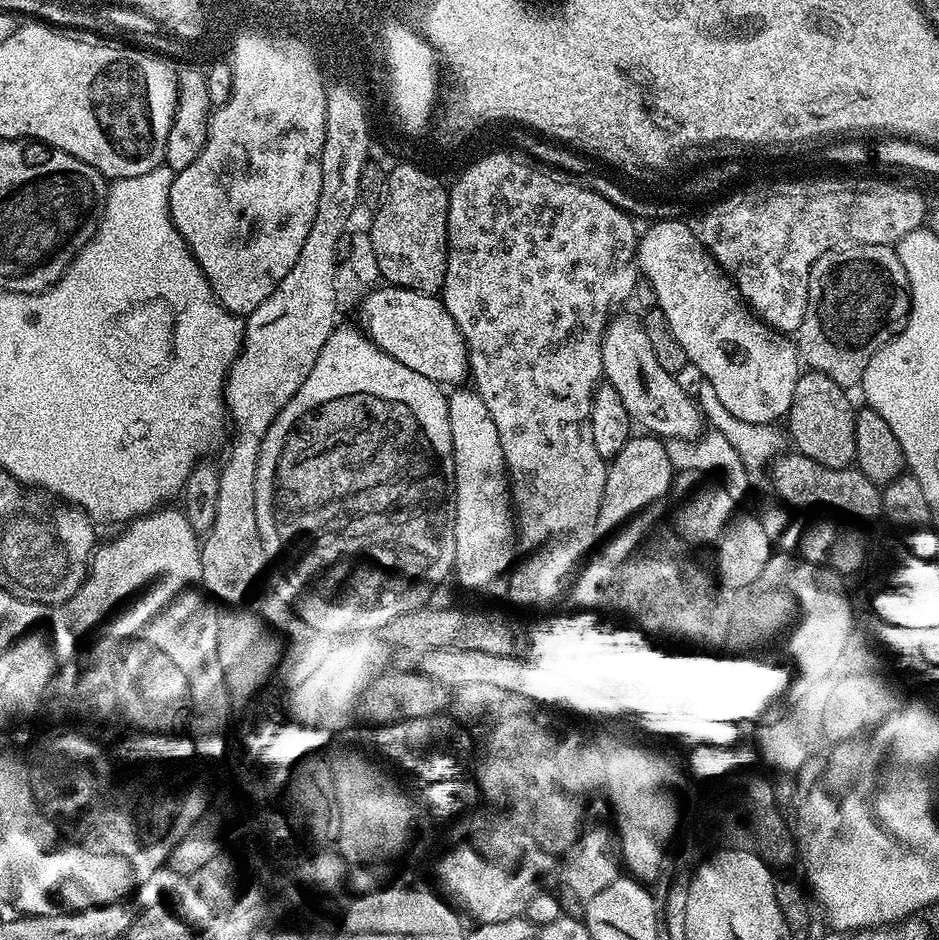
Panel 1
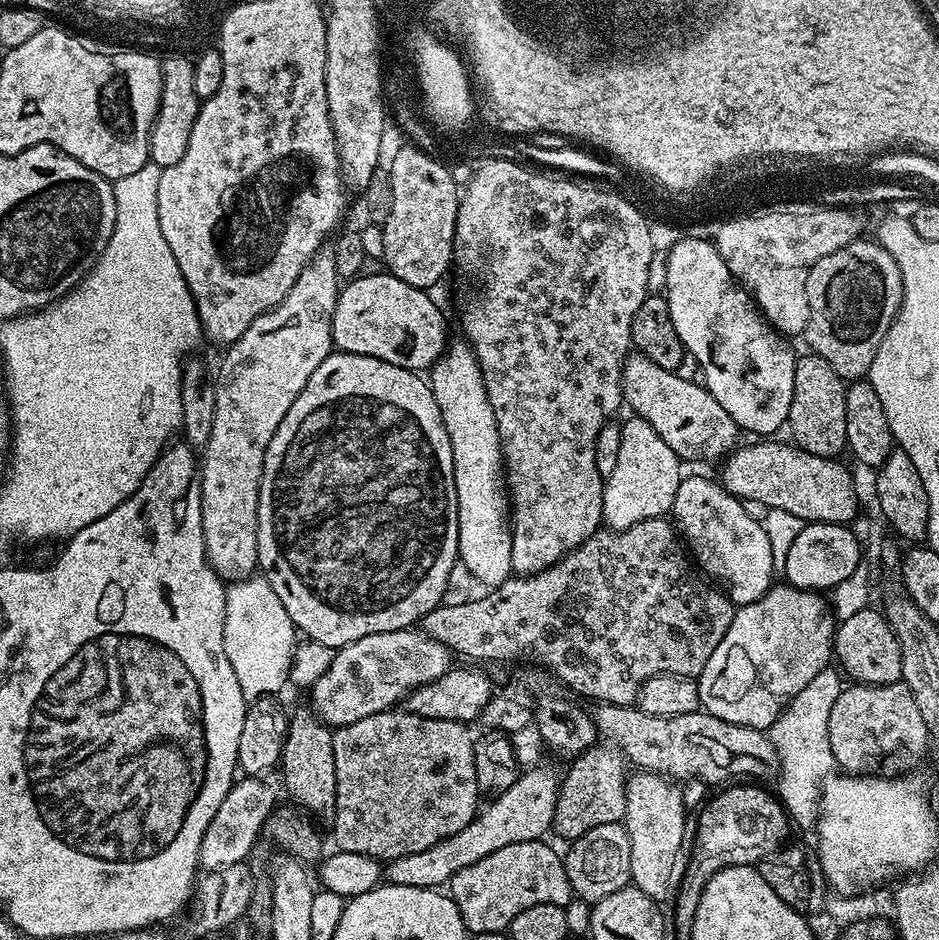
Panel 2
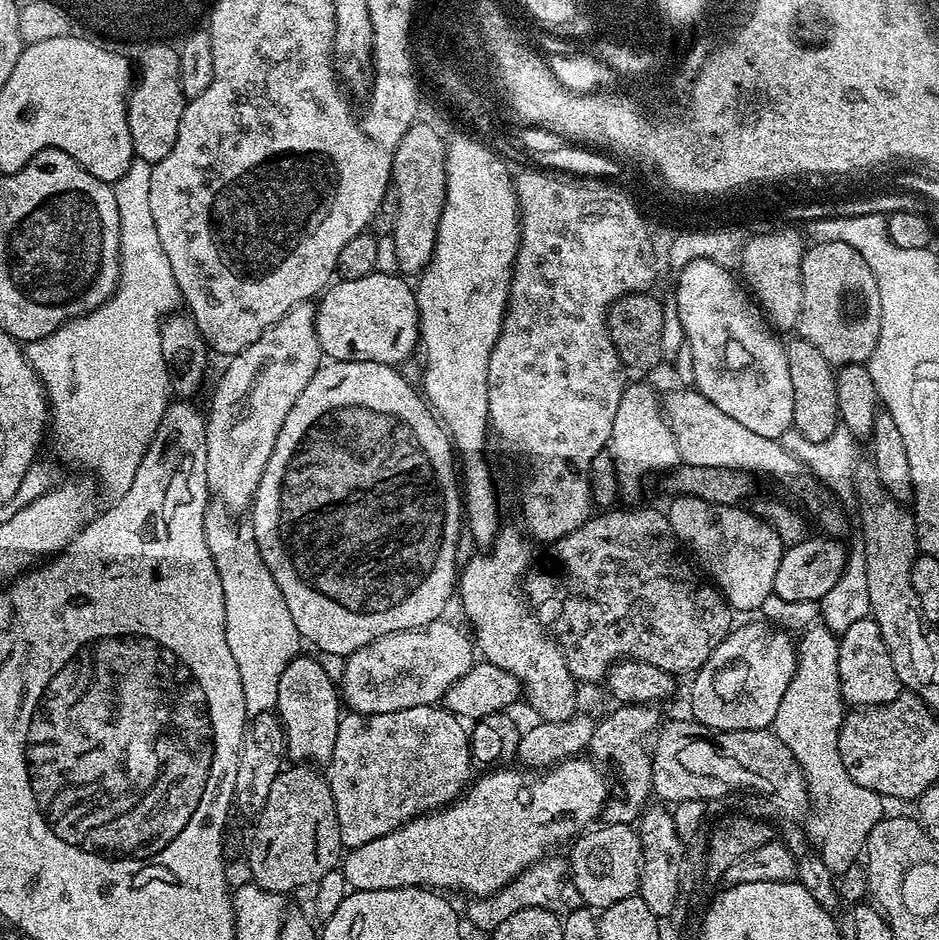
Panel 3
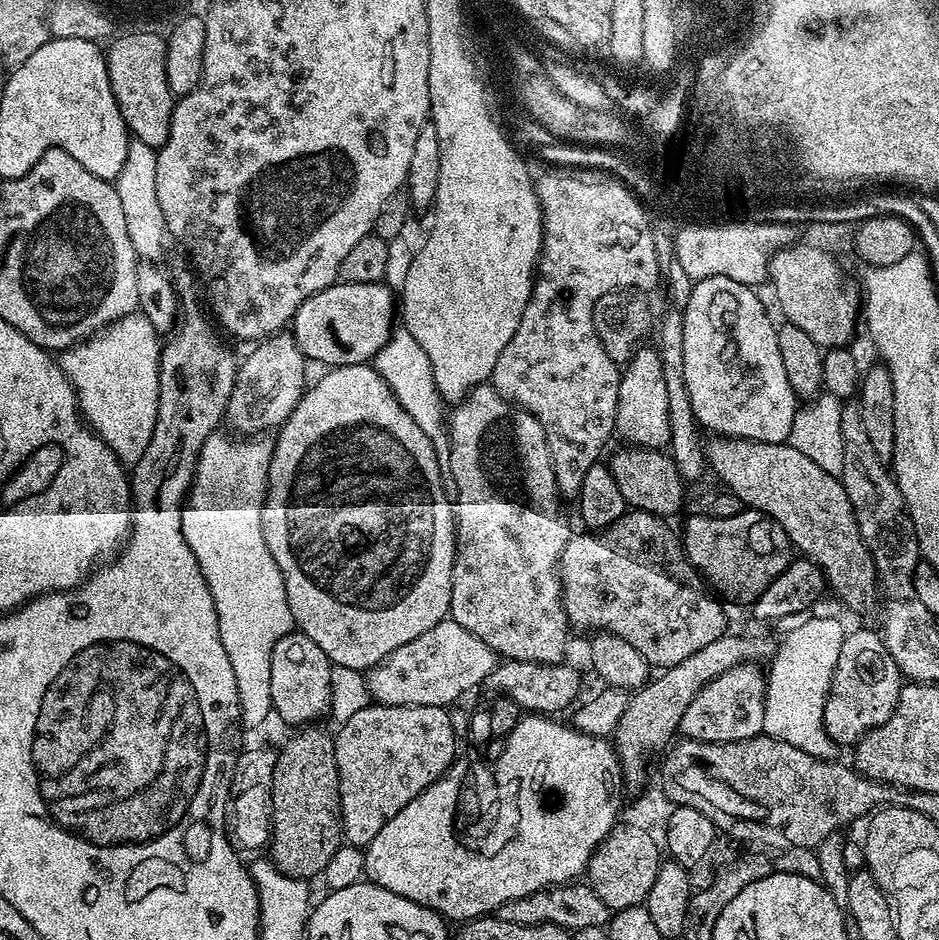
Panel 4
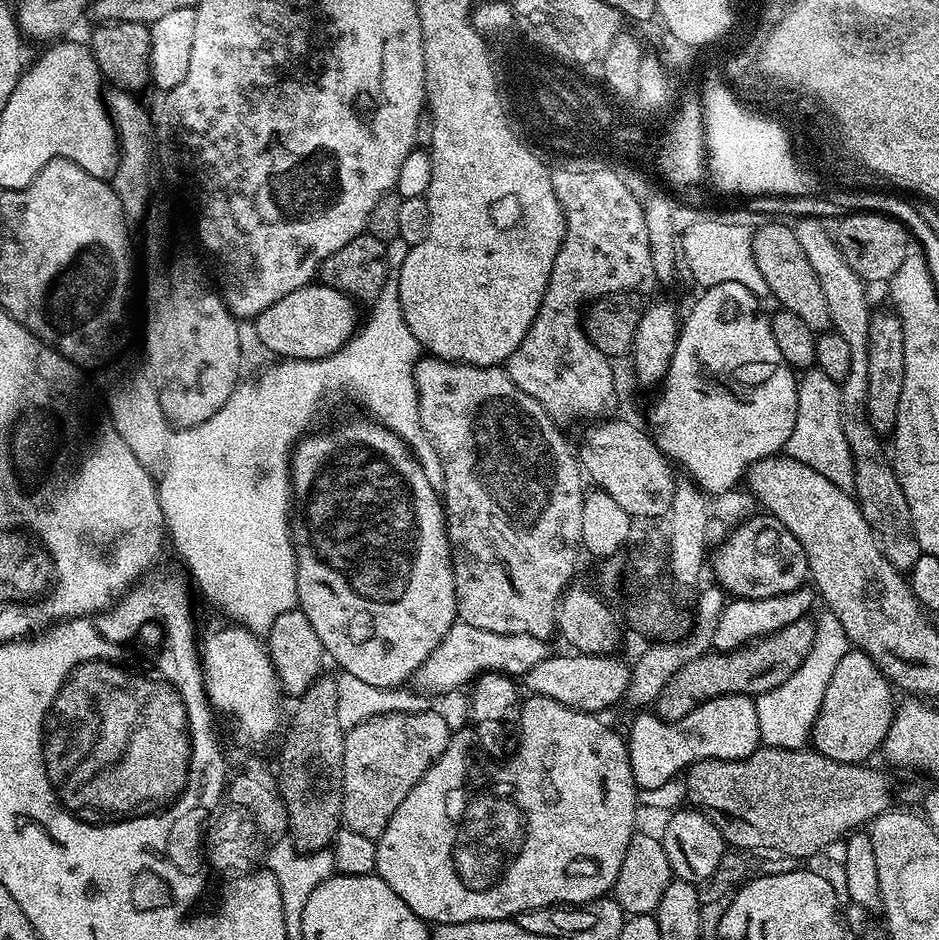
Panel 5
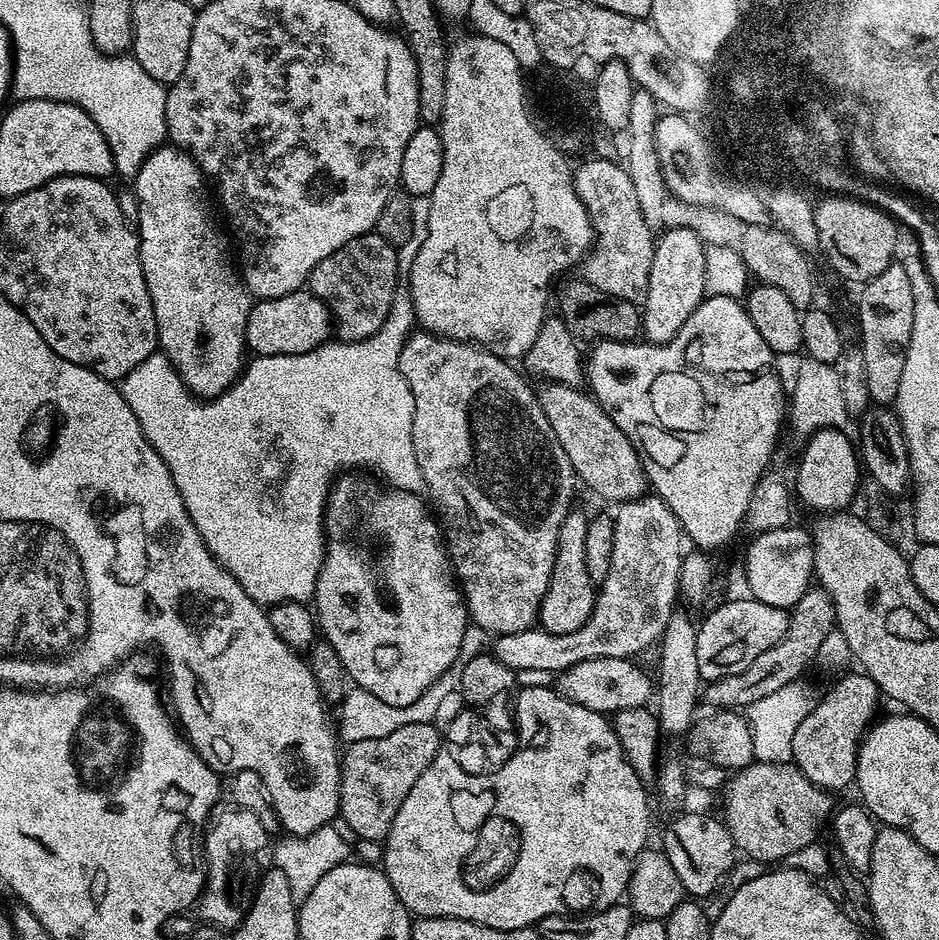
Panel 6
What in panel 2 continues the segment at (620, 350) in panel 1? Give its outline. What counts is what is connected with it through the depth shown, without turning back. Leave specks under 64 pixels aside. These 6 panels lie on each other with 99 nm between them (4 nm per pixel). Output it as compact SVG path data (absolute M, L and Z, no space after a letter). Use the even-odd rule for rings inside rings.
M632 354L624 362L622 390L624 404L632 407L635 415L650 422L650 426L658 430L662 442L666 442L666 446L670 446L681 461L719 461L737 447L738 429L734 418L730 418L730 414L718 406L718 398L710 395L703 383L695 384L680 372L662 370L662 366L650 362L650 358Z

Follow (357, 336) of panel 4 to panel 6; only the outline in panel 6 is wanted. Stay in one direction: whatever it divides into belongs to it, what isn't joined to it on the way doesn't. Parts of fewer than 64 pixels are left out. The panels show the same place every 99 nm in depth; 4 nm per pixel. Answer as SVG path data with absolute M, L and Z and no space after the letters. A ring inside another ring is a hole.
M307 290L291 292L282 298L256 300L246 322L247 347L256 356L306 354L319 348L333 335L332 314L317 296ZM329 335L329 336L328 336Z

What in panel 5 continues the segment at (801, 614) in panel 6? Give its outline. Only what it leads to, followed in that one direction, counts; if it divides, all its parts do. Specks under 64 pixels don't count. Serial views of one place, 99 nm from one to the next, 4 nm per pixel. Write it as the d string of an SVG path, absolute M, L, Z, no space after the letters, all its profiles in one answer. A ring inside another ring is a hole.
M805 618L790 626L782 626L769 636L761 636L743 648L735 648L733 652L717 652L710 650L705 656L694 658L666 682L666 690L656 699L654 711L662 720L681 720L710 698L718 698L726 694L742 694L753 698L774 690L774 686L782 686L810 652L814 644L816 625Z

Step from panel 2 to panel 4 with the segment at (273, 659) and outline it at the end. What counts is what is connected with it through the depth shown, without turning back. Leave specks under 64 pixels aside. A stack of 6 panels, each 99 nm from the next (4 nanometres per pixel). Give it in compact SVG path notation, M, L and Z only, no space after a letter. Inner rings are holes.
M215 432L203 444L181 512L183 536L198 559L214 598L219 636L238 682L241 725L248 729L271 717L270 666L274 646L293 631L295 624L281 568L266 544L263 530L262 509L268 493L273 441L264 436L228 436Z

